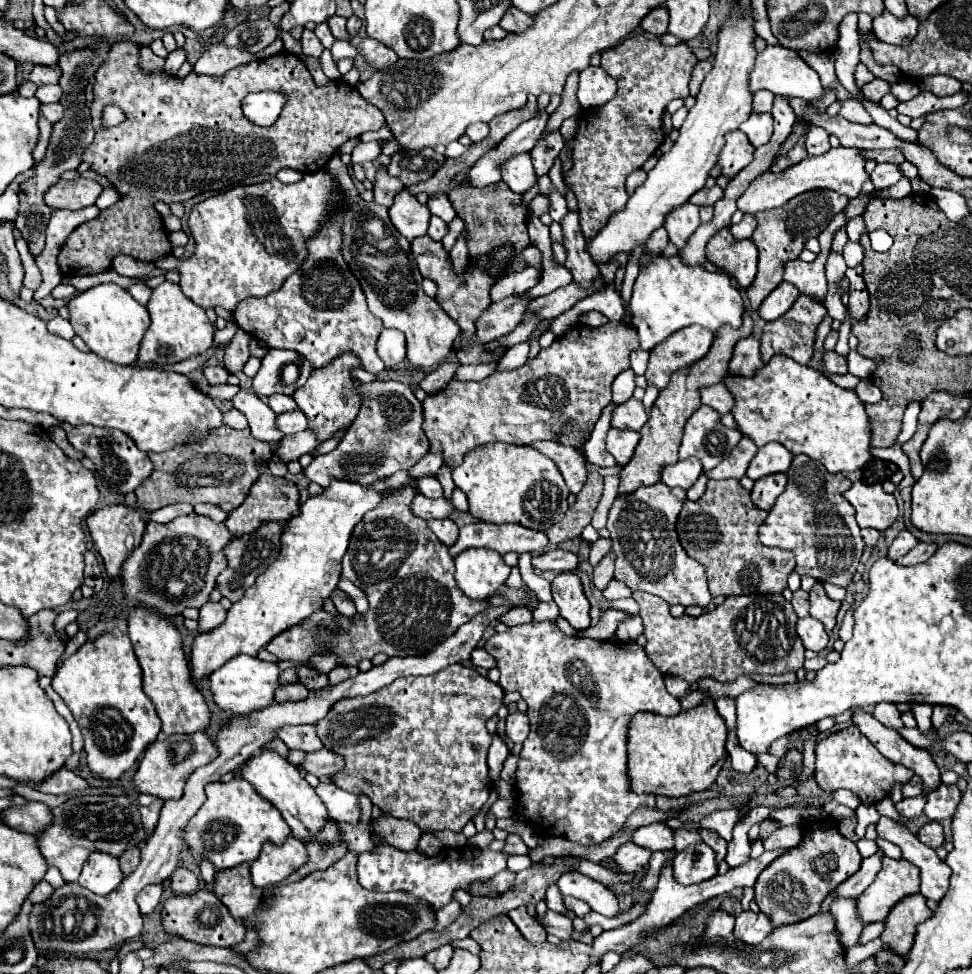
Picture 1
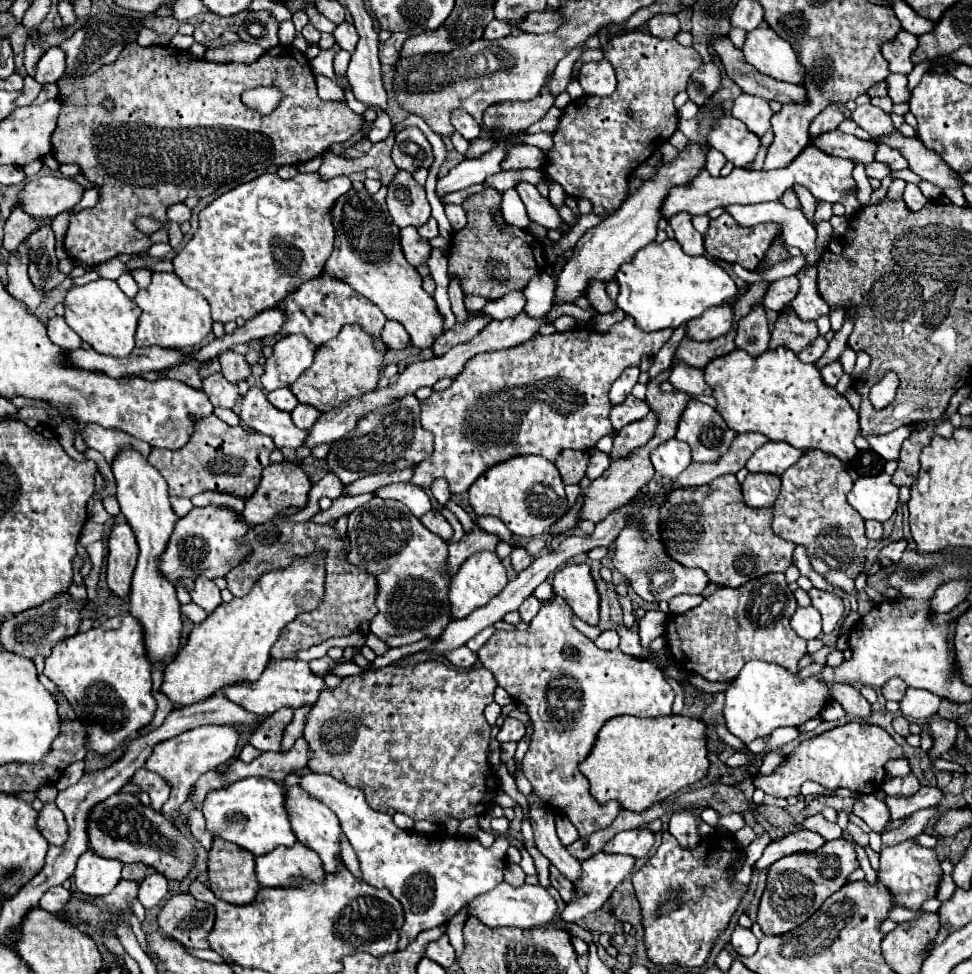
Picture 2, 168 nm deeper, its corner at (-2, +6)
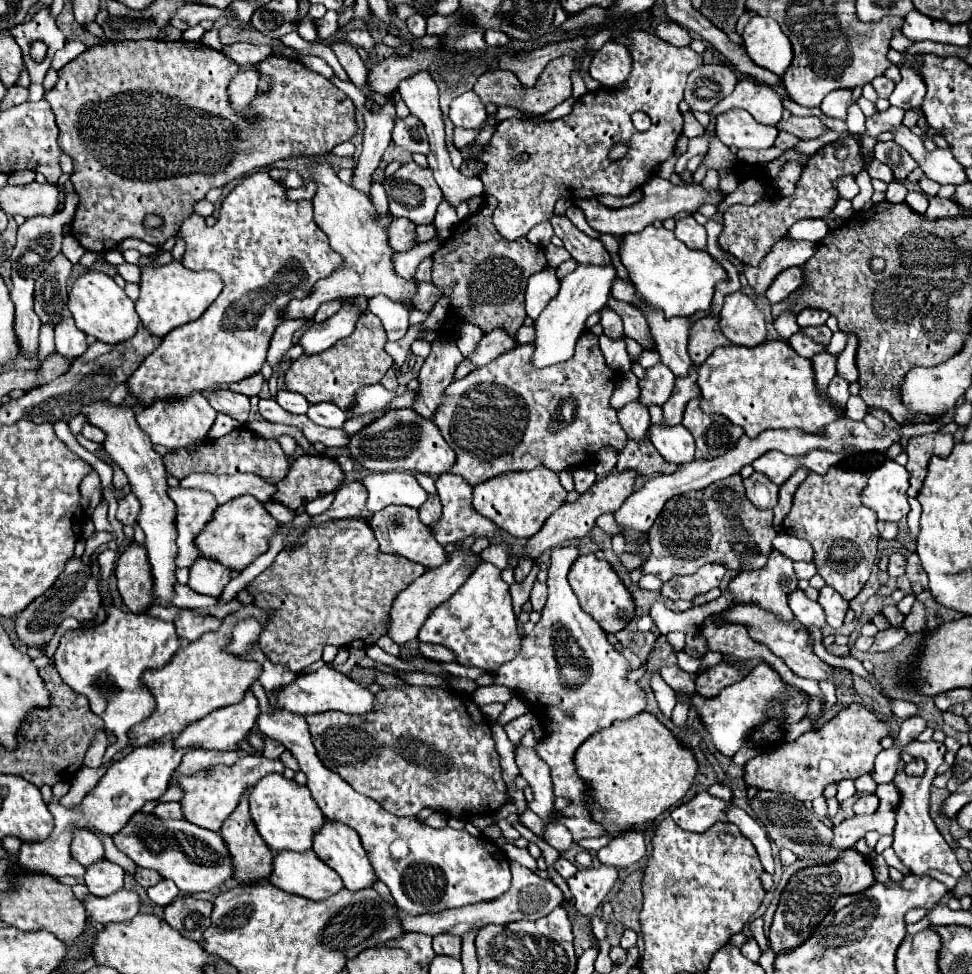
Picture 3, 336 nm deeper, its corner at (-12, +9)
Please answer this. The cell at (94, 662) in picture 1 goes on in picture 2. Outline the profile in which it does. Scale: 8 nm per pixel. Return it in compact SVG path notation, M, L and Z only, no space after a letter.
M132 615L112 617L100 627L56 643L44 661L44 675L56 683L78 719L82 719L90 747L96 753L108 755L152 721L156 711L150 679L152 667L146 659L146 647L142 647L142 627L138 627Z

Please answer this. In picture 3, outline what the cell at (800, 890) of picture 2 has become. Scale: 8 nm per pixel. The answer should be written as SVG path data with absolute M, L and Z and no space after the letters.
M856 848L842 850L834 862L816 864L816 866L798 870L788 880L786 888L782 890L782 896L780 896L780 902L778 902L778 908L776 908L772 926L770 926L768 940L770 940L772 950L776 954L780 954L780 952L804 942L812 934L814 926L818 926L820 920L832 910L838 896L862 892L864 888L868 888L872 884L874 884L872 866Z

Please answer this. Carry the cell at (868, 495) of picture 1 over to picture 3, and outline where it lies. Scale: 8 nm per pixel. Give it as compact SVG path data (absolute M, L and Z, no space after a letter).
M886 460L880 468L876 468L870 474L868 486L862 492L862 504L868 506L870 510L876 512L878 520L888 520L888 522L898 522L902 516L908 514L910 506L908 506L908 470L900 464L896 464L894 460Z

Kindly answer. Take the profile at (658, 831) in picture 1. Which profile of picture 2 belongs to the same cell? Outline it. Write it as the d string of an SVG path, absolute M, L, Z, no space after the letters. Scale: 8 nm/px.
M630 829L630 831L620 831L610 843L606 843L604 853L614 853L614 855L630 855L634 859L642 859L650 847L654 845L654 833L646 829Z

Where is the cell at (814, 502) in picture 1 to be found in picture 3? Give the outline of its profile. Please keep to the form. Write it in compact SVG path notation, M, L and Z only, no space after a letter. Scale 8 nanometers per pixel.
M832 466L824 476L810 472L794 494L794 504L784 518L784 532L808 540L814 548L818 574L846 600L858 596L878 556L876 514L860 502L866 476L856 470Z

